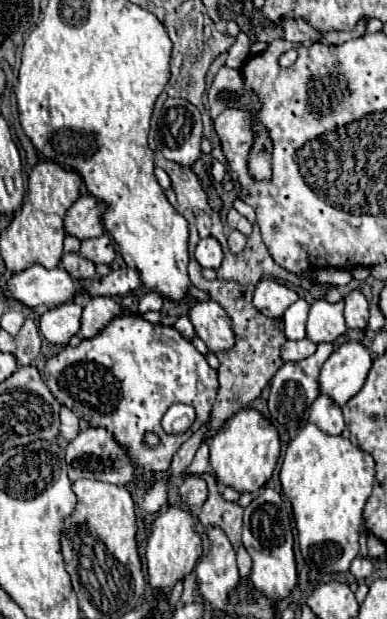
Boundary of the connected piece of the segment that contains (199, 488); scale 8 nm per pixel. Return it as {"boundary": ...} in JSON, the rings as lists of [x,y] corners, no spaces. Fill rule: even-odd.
{"boundary":[[[189,476],[179,486],[179,496],[191,508],[203,506],[203,502],[207,500],[207,482],[203,478],[199,478],[199,476]]]}

